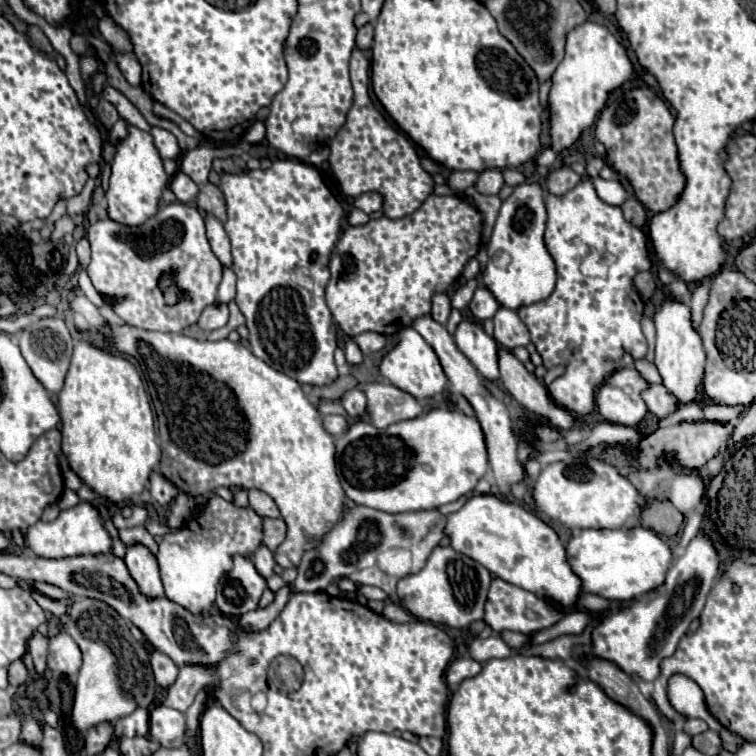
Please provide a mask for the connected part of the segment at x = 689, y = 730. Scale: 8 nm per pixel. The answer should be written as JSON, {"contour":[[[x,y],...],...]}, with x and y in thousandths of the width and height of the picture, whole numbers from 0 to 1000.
{"contour":[[[910,950],[910,952],[905,955],[905,968],[907,968],[910,974],[921,974],[921,971],[929,971],[929,968],[934,968],[934,966],[937,966],[937,960],[934,960],[931,952]]]}

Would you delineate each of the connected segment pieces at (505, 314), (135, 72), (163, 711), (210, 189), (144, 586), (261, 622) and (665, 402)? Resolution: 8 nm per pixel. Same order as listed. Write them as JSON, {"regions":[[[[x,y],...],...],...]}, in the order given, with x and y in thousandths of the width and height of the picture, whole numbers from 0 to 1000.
{"regions":[[[[661,405],[653,415],[653,447],[661,458],[672,463],[701,455],[701,439],[693,431],[693,426],[685,421],[680,410],[667,405]]],[[[156,71],[156,87],[172,114],[185,114],[185,85],[177,71]]],[[[217,931],[198,942],[198,974],[217,989],[238,989],[246,979],[246,955],[238,939]]],[[[270,243],[262,254],[262,262],[259,262],[259,272],[267,278],[267,280],[275,280],[275,283],[283,283],[291,294],[299,291],[299,270],[296,270],[296,257],[291,254],[288,246],[283,243]]],[[[188,720],[169,722],[164,743],[169,749],[172,762],[177,765],[177,770],[183,772],[183,778],[190,788],[196,788],[196,791],[217,788],[217,775],[212,767],[206,738],[196,730],[193,722],[188,722]]],[[[376,775],[376,778],[370,778],[365,783],[365,794],[354,804],[341,804],[336,810],[325,810],[323,815],[317,815],[315,817],[315,828],[320,833],[328,833],[328,836],[349,833],[373,810],[373,804],[378,802],[381,791],[384,791],[384,780],[381,780],[381,775]]],[[[860,508],[849,519],[849,526],[852,526],[857,542],[862,548],[868,548],[870,553],[881,553],[881,550],[886,550],[897,540],[894,529],[881,519],[881,513],[876,508]]]]}

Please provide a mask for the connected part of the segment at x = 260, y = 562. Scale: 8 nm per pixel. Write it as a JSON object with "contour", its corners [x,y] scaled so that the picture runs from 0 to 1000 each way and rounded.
{"contour":[[[344,722],[336,733],[336,746],[339,746],[339,754],[344,757],[344,762],[349,762],[352,767],[362,759],[362,735],[360,730],[352,725],[352,722]]]}

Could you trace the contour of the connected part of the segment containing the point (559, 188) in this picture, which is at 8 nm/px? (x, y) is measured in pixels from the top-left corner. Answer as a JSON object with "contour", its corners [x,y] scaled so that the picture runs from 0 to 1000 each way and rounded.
{"contour":[[[743,220],[733,222],[725,233],[725,254],[733,259],[743,259],[746,254],[757,251],[767,241],[767,230],[762,230],[757,222]]]}

